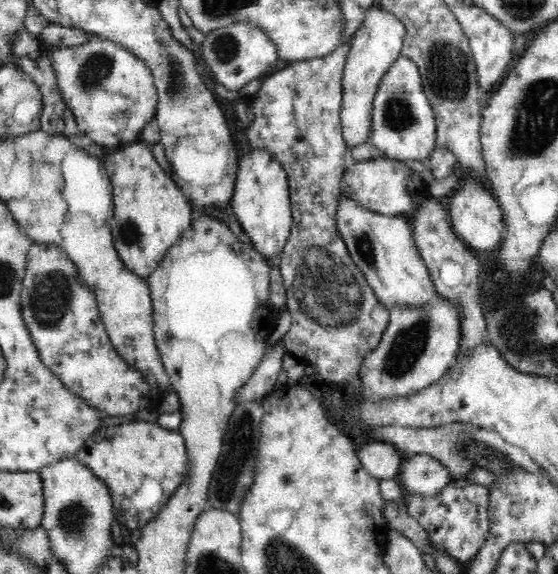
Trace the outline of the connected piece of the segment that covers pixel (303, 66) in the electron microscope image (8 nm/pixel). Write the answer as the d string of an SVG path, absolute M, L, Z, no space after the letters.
M353 37L325 57L292 62L271 74L261 84L259 91L247 99L254 115L253 121L246 126L250 151L268 151L286 171L289 180L294 219L279 267L286 288L286 307L292 321L281 340L287 352L310 364L328 385L344 381L353 385L360 383L360 363L364 355L370 354L379 345L390 321L390 313L379 303L372 287L352 262L336 223L338 200L343 193L342 175L345 171L344 155L347 149L340 122L342 77L352 39Z

